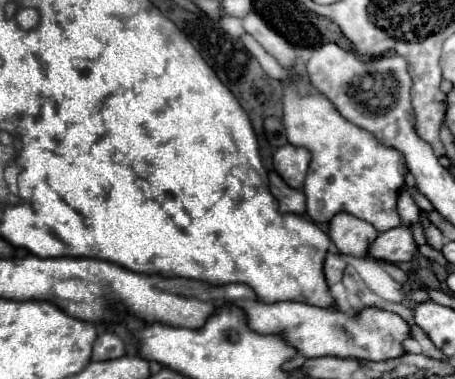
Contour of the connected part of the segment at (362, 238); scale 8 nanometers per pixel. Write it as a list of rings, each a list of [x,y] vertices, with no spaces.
[[[339,213],[329,223],[329,237],[343,255],[369,257],[369,245],[377,239],[377,235],[379,233],[371,223],[349,213]]]

